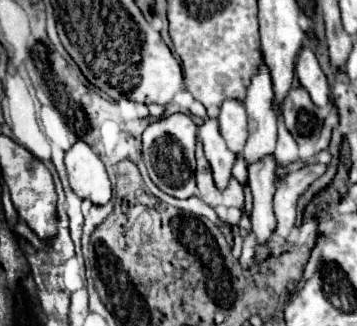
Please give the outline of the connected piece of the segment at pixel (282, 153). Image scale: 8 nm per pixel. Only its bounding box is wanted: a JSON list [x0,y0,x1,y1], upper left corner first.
[276,103,298,163]

